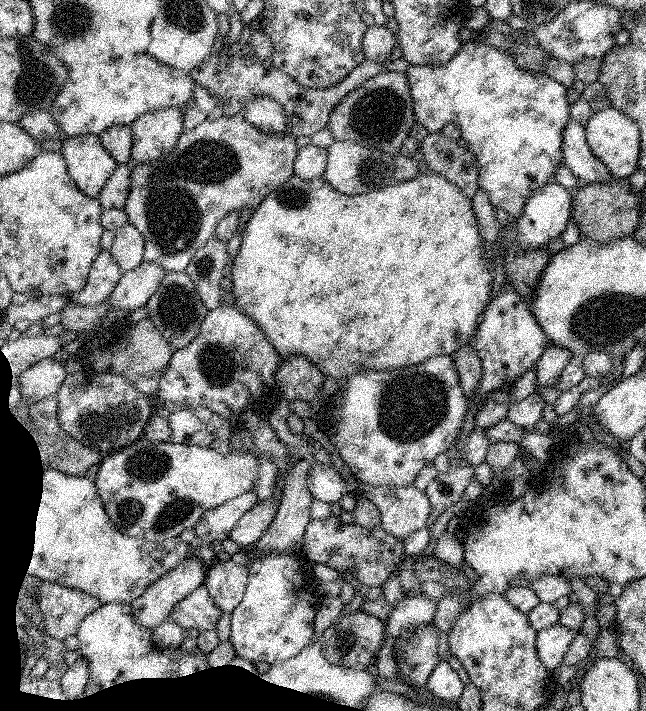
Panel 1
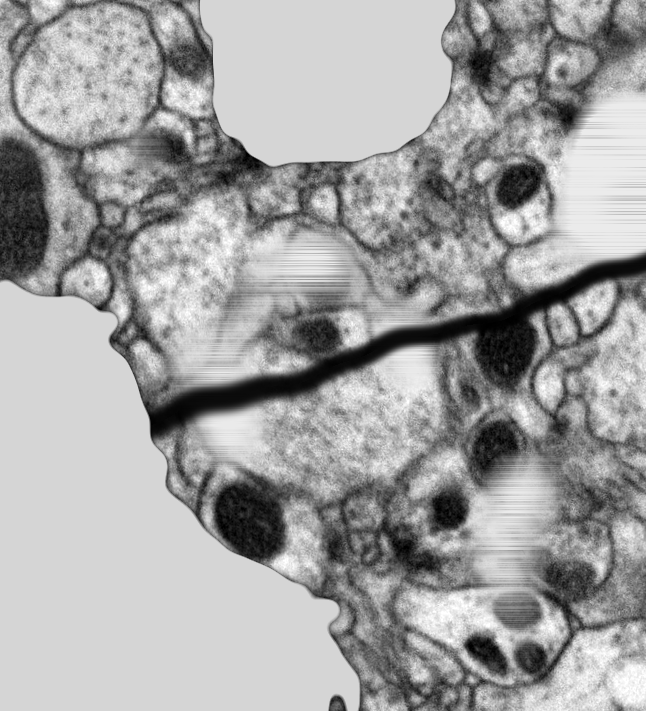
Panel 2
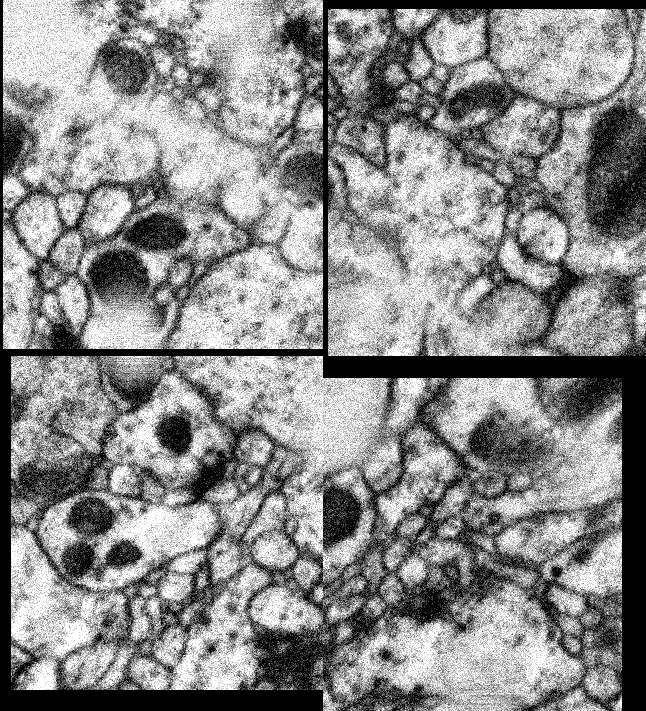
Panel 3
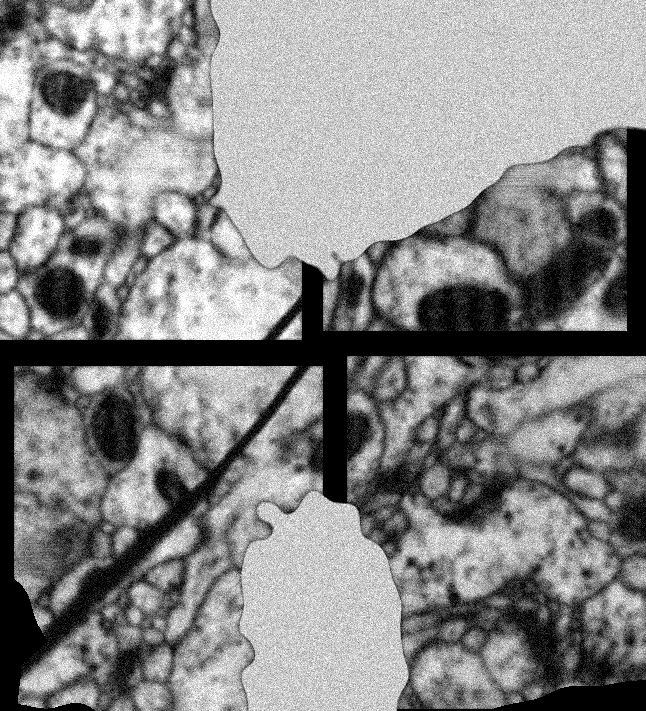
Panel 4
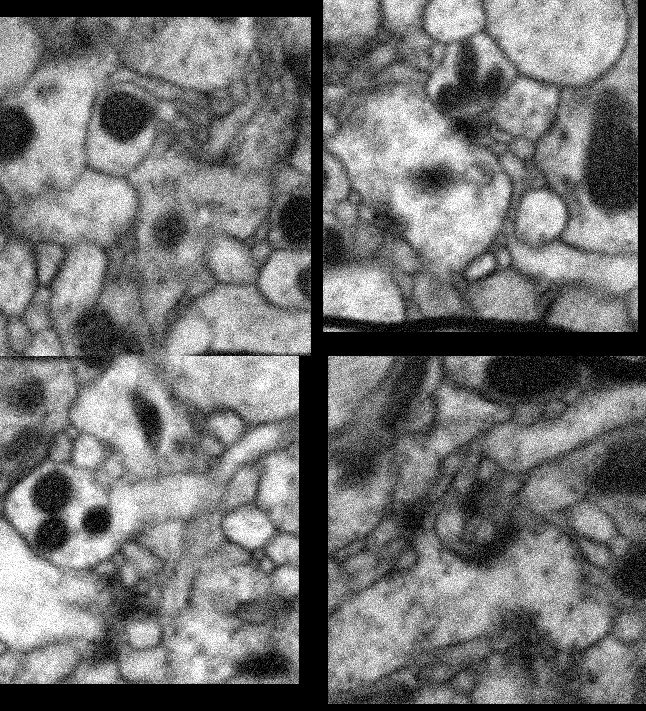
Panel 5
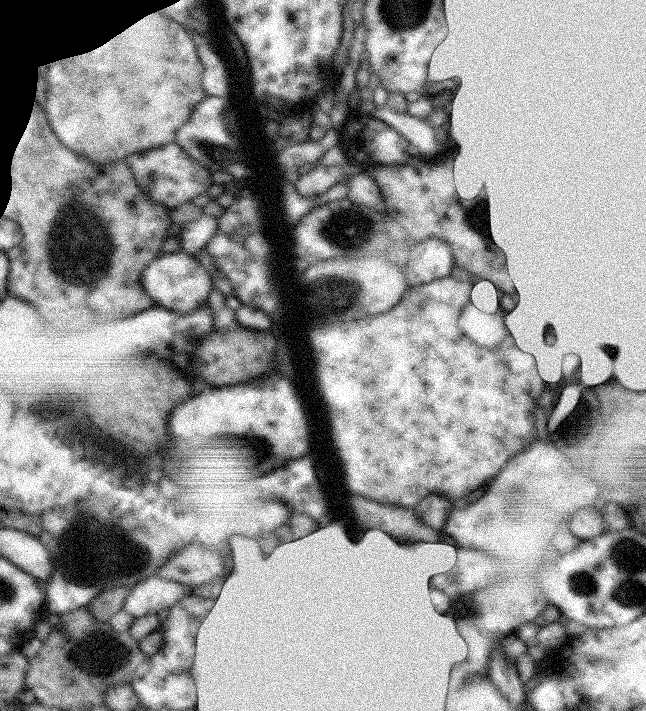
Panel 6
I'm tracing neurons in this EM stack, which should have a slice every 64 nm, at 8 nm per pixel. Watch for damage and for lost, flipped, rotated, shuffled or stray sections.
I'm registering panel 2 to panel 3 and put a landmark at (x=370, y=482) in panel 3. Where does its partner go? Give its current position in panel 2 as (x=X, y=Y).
(x=207, y=475)

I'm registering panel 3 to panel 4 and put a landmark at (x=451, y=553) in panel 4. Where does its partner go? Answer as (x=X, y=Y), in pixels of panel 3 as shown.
(x=420, y=646)

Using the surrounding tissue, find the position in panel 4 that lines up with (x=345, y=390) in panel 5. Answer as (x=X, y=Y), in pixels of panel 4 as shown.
(x=314, y=381)

